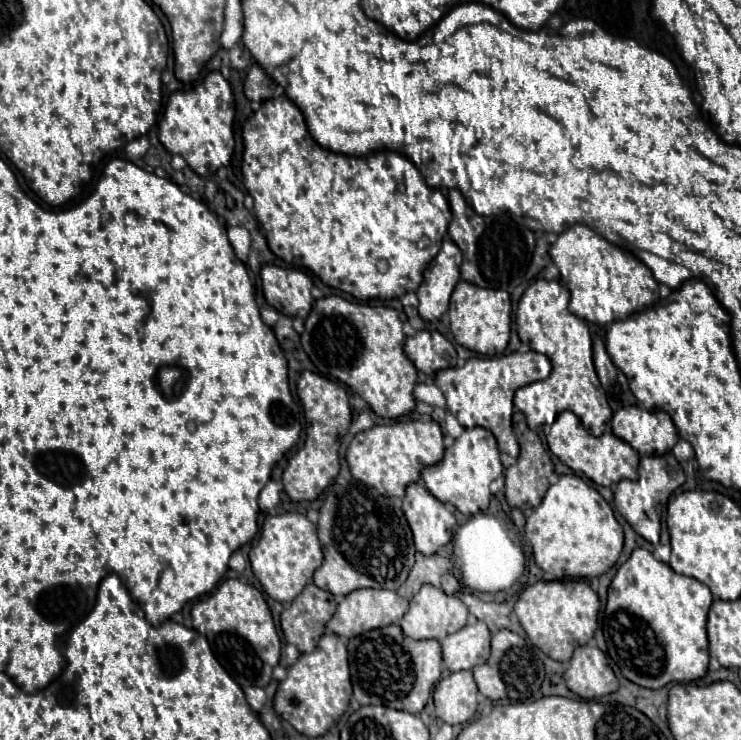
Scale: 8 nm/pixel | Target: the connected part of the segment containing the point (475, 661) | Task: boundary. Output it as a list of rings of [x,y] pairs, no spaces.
[[[484,622],[466,624],[462,630],[448,634],[442,640],[442,658],[450,672],[472,670],[488,660],[490,630]]]

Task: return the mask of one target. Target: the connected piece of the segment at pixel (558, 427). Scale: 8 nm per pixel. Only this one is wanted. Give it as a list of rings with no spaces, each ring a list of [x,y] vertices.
[[[562,412],[556,422],[552,424],[550,434],[546,436],[547,447],[556,454],[566,466],[570,466],[574,472],[582,472],[592,482],[600,486],[610,486],[620,480],[636,480],[638,478],[638,465],[640,454],[624,440],[612,436],[610,432],[604,432],[602,436],[592,436],[586,432],[586,428],[580,424],[578,416],[572,412]]]

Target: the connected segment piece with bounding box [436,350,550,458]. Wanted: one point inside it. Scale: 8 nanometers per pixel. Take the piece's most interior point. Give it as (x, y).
(480, 393)

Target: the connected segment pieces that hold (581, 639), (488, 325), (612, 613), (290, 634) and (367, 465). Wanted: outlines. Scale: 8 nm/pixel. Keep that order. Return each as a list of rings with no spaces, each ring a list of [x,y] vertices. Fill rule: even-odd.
[[[540,580],[528,586],[514,604],[514,612],[532,644],[558,662],[568,662],[572,658],[572,648],[586,644],[594,636],[598,610],[600,600],[596,592],[586,582],[578,580]]]
[[[460,280],[452,292],[448,314],[450,314],[450,332],[460,346],[484,356],[502,354],[504,348],[508,346],[512,304],[506,290],[480,288],[476,284]]]
[[[636,548],[632,556],[618,568],[608,588],[602,630],[610,658],[618,664],[624,678],[644,688],[662,688],[670,682],[692,682],[708,670],[708,636],[706,616],[712,604],[712,592],[696,578],[676,574],[666,562],[656,560],[648,550]]]
[[[308,582],[280,614],[280,628],[286,642],[294,644],[300,652],[312,652],[332,612],[336,612],[334,596],[314,582]]]
[[[406,420],[396,424],[376,424],[370,430],[358,432],[346,448],[346,462],[356,480],[372,484],[372,488],[384,496],[402,498],[406,486],[420,480],[420,464],[432,464],[432,460],[440,460],[440,452],[444,452],[444,444],[438,422]]]

